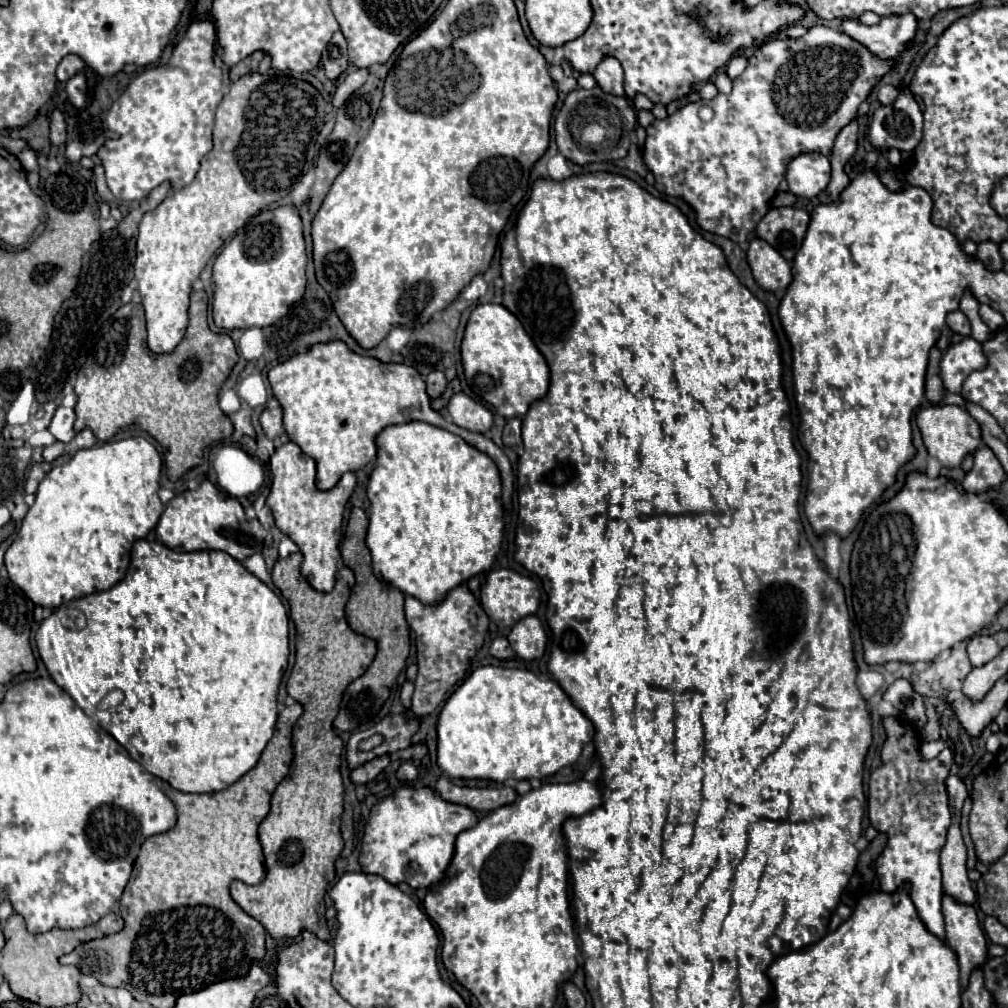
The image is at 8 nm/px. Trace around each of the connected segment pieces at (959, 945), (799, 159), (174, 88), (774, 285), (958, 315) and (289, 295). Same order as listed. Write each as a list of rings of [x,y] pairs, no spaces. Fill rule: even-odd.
[[[944,896],[942,914],[946,922],[946,942],[956,952],[956,960],[960,966],[960,984],[962,988],[966,988],[970,972],[974,968],[982,968],[988,960],[986,936],[972,906]]]
[[[800,154],[788,164],[786,180],[796,196],[814,198],[830,182],[830,160],[822,154]]]
[[[210,20],[192,22],[186,30],[184,38],[176,44],[168,66],[160,66],[154,70],[144,70],[138,74],[126,92],[112,104],[106,126],[108,130],[116,132],[116,140],[108,140],[100,150],[98,158],[106,170],[106,182],[112,194],[118,200],[142,200],[160,186],[162,182],[170,182],[174,190],[188,186],[198,168],[202,156],[212,150],[212,126],[214,126],[214,112],[218,102],[222,100],[222,70],[214,66],[214,44],[216,44],[216,28]]]
[[[752,238],[746,256],[754,280],[762,290],[768,292],[786,290],[792,278],[792,268],[768,242],[762,242],[760,238]]]
[[[960,310],[950,312],[948,318],[946,318],[946,324],[952,328],[952,332],[962,334],[962,336],[970,336],[970,322],[968,322],[968,318]]]
[[[280,206],[276,210],[262,210],[256,214],[238,234],[230,240],[230,244],[216,256],[214,260],[214,304],[212,314],[218,328],[226,330],[246,330],[252,326],[264,328],[278,322],[290,311],[292,304],[300,301],[306,288],[306,252],[304,252],[304,236],[302,236],[302,220],[294,206]]]

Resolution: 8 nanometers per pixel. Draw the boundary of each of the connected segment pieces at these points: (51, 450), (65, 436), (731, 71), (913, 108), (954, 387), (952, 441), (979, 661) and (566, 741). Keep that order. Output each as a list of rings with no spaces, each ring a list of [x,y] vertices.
[[[54,444],[54,446],[48,446],[48,448],[44,448],[44,460],[46,462],[54,462],[54,458],[58,458],[58,456],[64,456],[64,454],[68,452],[68,446],[66,444]]]
[[[58,406],[54,412],[54,418],[48,426],[48,430],[52,432],[52,436],[60,442],[70,442],[74,438],[74,408],[64,408]]]
[[[738,54],[738,56],[734,56],[734,58],[728,62],[726,74],[728,74],[730,78],[736,78],[736,76],[740,76],[740,74],[744,72],[744,68],[746,68],[746,56]]]
[[[908,88],[900,92],[894,104],[874,112],[868,138],[878,152],[890,148],[910,152],[918,146],[922,140],[922,112]]]
[[[964,338],[962,342],[950,346],[944,352],[940,364],[940,376],[948,392],[960,392],[962,382],[970,372],[986,368],[986,356],[982,354],[982,344],[974,338]]]
[[[930,406],[918,412],[918,428],[922,432],[924,446],[930,456],[934,456],[946,468],[958,468],[966,454],[974,454],[982,444],[982,434],[978,422],[960,406]]]
[[[974,636],[968,640],[968,656],[972,668],[980,668],[1000,652],[1000,646],[992,636]]]
[[[482,666],[476,668],[462,686],[456,688],[456,692],[446,700],[444,708],[440,710],[440,718],[438,718],[438,766],[440,770],[450,776],[450,778],[486,778],[486,780],[494,780],[494,782],[504,782],[506,778],[514,776],[516,780],[530,780],[530,778],[548,778],[554,772],[558,772],[564,766],[570,766],[578,760],[578,756],[582,754],[584,744],[588,744],[592,740],[592,722],[570,702],[570,698],[560,690],[560,686],[552,680],[540,680],[536,674],[532,674],[530,670],[504,670],[504,668],[496,668],[496,666]]]

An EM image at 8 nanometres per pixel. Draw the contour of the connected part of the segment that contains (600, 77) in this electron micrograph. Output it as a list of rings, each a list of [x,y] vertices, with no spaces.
[[[606,56],[594,70],[594,78],[598,86],[610,94],[624,96],[624,72],[616,58]]]

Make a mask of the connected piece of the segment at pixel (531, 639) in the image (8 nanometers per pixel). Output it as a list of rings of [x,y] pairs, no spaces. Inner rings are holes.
[[[526,616],[510,630],[508,642],[518,658],[536,660],[546,650],[546,632],[536,616]]]

